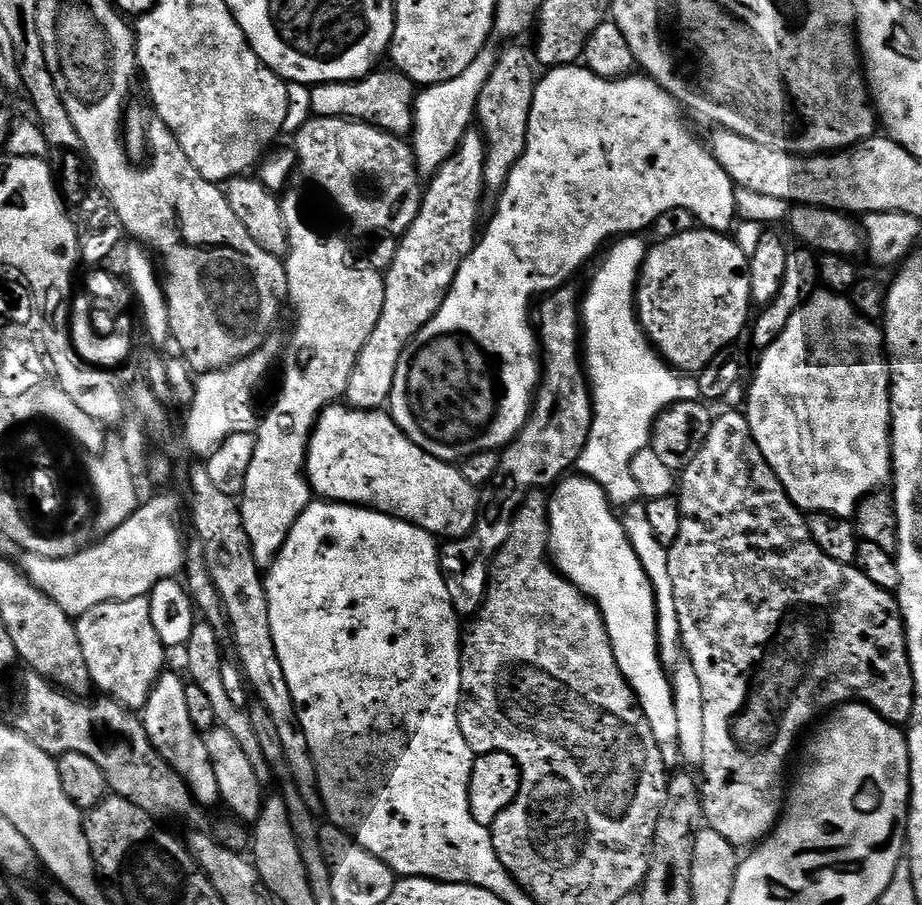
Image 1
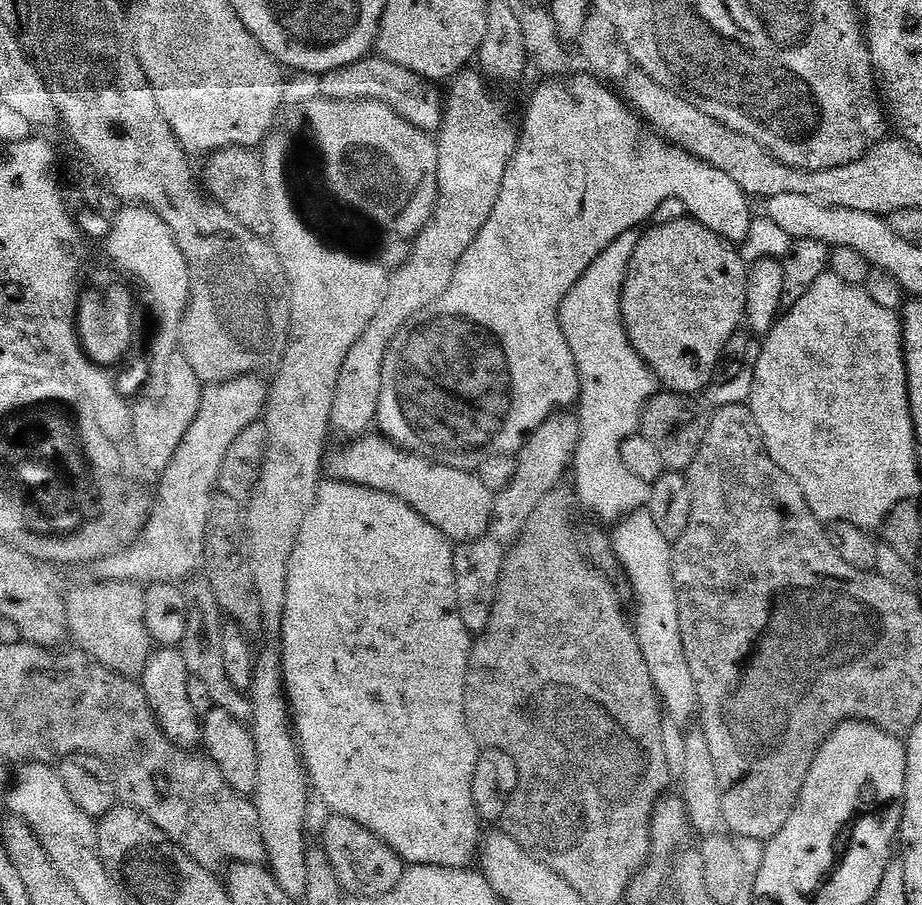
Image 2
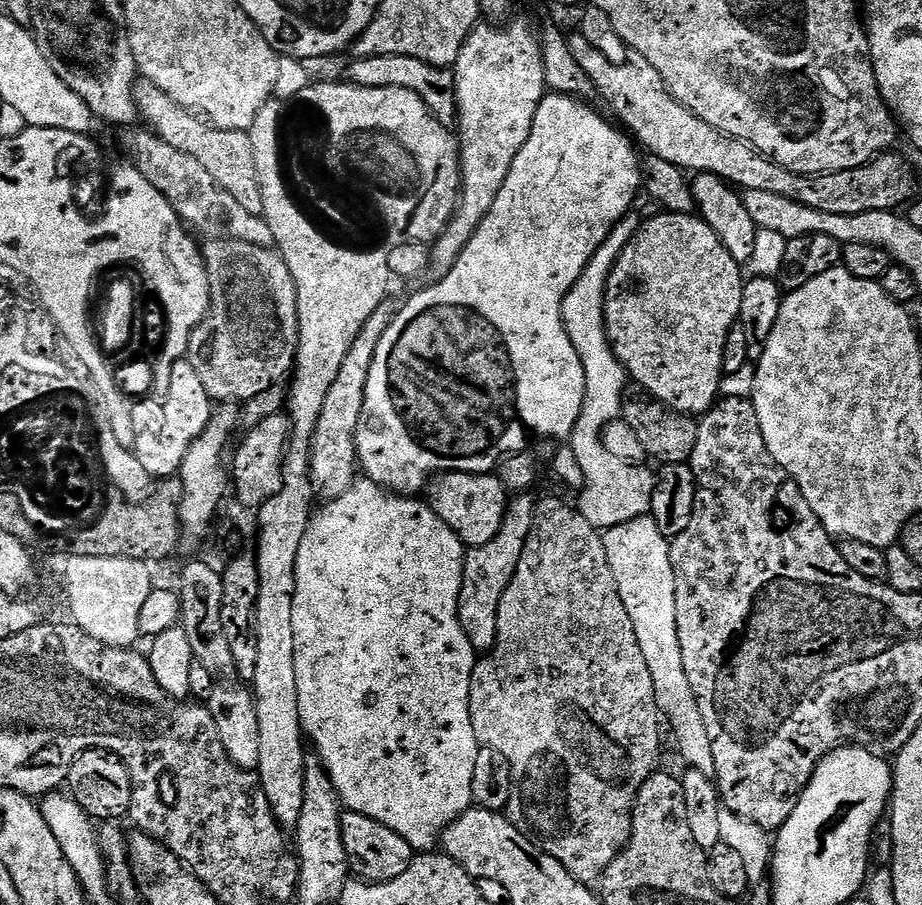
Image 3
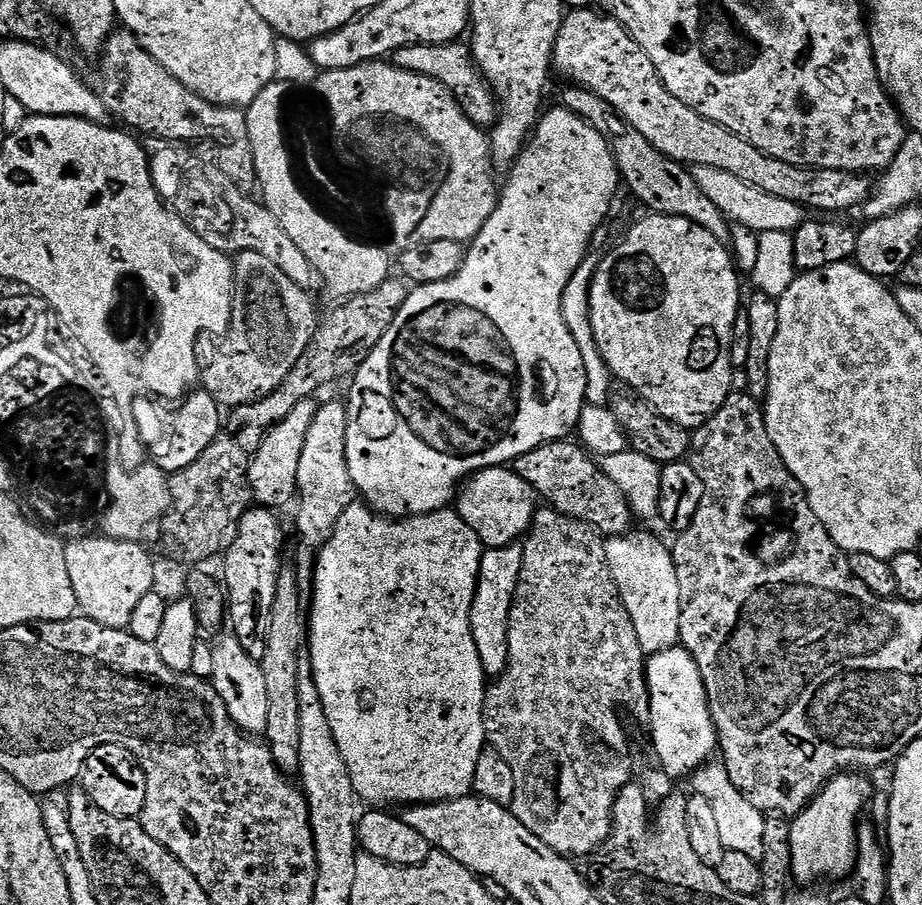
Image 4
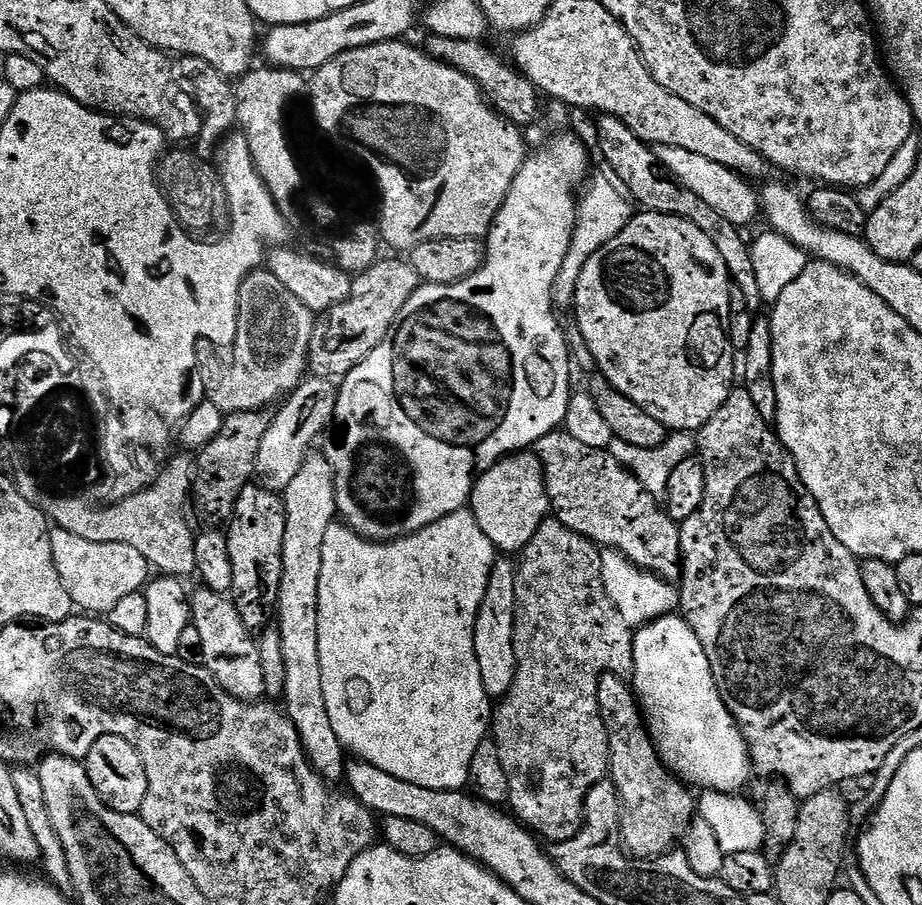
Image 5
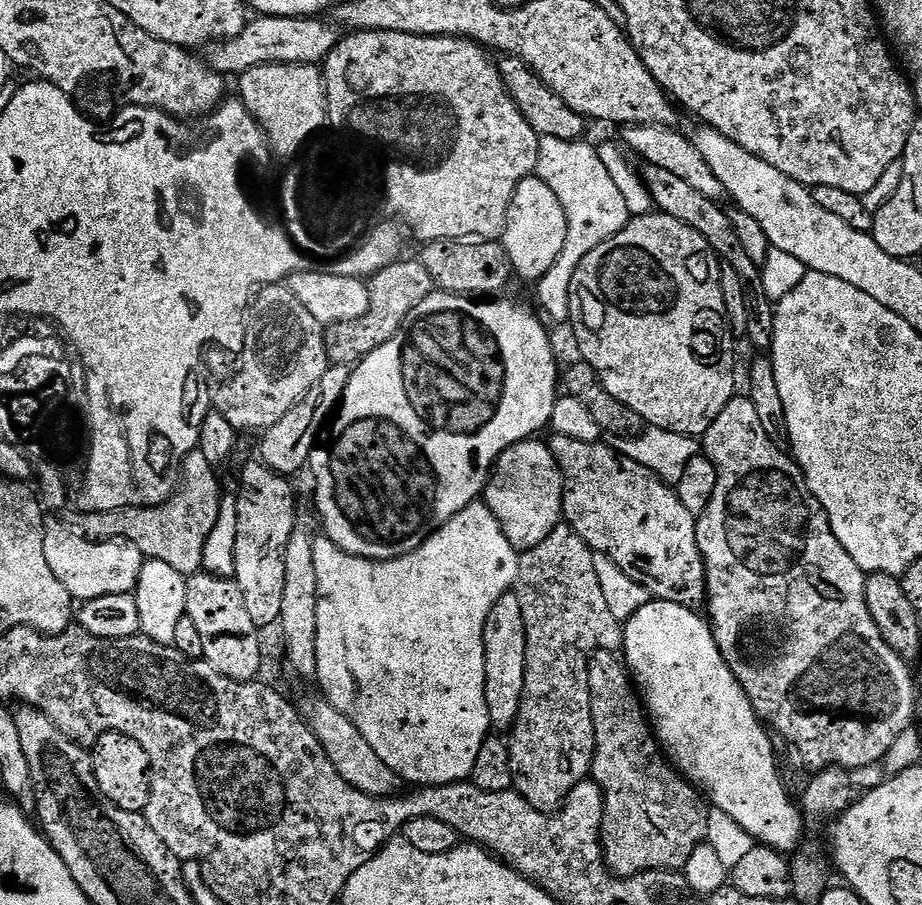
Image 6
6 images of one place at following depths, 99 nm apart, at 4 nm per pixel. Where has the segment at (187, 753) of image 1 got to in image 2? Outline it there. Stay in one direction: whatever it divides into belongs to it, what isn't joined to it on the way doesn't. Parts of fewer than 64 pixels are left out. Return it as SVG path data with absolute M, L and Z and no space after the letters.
M160 646L149 655L142 673L144 693L150 702L150 710L156 716L160 729L180 748L196 750L202 744L202 720L194 714L194 706L190 706L188 667L179 647Z

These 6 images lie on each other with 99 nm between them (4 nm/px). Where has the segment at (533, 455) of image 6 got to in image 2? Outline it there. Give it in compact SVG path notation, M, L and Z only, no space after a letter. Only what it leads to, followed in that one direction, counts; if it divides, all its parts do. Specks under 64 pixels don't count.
M365 434L350 443L347 443L342 452L336 456L335 475L345 484L357 484L370 490L378 490L382 494L390 494L406 506L410 506L420 516L430 522L447 540L453 542L467 542L477 540L479 536L488 531L492 521L492 509L494 507L494 494L480 481L475 471L466 468L455 468L428 460L425 456L415 456L412 452L405 452L397 447L383 435Z

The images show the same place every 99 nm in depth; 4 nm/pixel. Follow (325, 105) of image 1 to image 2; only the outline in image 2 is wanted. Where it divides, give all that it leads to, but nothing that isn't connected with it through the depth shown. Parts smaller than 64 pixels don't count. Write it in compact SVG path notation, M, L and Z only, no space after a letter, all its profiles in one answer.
M379 54L363 56L358 62L350 62L350 66L338 66L338 70L323 73L320 95L326 100L382 102L406 118L406 122L429 134L439 133L440 125L444 122L446 96L441 85L437 81L427 80L422 74L414 74L414 70L406 70L406 66L398 66L398 62L390 62Z

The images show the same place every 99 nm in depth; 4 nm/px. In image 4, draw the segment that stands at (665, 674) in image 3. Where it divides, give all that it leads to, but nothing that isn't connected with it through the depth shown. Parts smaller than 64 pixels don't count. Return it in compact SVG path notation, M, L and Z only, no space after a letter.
M635 532L607 537L604 549L620 601L630 614L630 622L634 622L634 634L638 634L645 654L655 654L673 647L680 638L678 574L667 543L648 532Z

